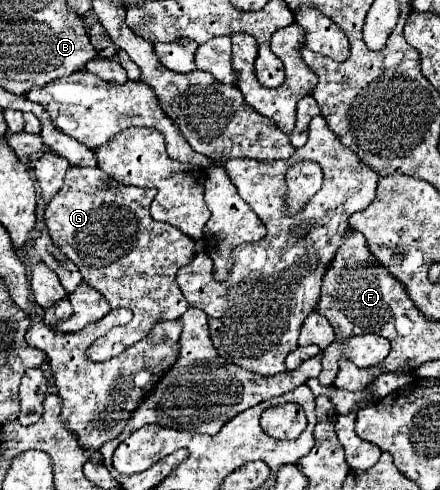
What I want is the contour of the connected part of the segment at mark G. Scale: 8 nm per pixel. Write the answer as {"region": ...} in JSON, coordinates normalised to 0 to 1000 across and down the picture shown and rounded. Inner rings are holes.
{"region":[[[159,339],[136,392],[105,420],[100,445],[118,494],[177,543],[177,551],[191,563],[191,576],[218,588],[255,629],[282,624],[295,629],[305,641],[300,657],[291,657],[286,665],[255,669],[241,686],[223,690],[200,710],[198,727],[209,739],[236,739],[245,731],[259,731],[264,722],[277,722],[291,706],[327,690],[327,682],[341,678],[341,665],[350,665],[355,653],[409,649],[427,633],[427,616],[414,608],[414,596],[400,580],[400,555],[445,522],[441,490],[409,469],[345,469],[336,420],[323,420],[323,412],[336,408],[345,408],[345,392],[332,392],[332,384],[282,380],[245,355],[236,355],[227,343]]]}

